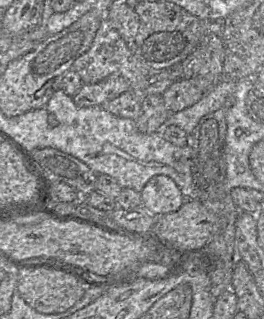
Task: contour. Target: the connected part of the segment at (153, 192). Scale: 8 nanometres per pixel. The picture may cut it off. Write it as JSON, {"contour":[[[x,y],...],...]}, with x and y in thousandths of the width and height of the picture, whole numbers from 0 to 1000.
{"contour":[[[629,549],[580,552],[534,599],[534,643],[583,674],[659,665],[693,636],[678,586]]]}

